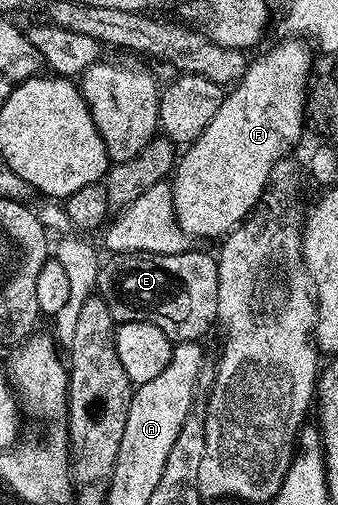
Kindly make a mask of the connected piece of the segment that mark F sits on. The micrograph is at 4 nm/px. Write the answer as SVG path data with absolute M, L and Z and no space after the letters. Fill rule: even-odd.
M284 39L288 41L280 41L273 49L265 51L261 57L253 56L248 63L248 70L245 71L240 80L231 86L224 94L224 102L222 107L218 107L218 112L214 114L214 119L210 119L210 123L206 127L206 131L202 131L202 135L198 135L198 139L194 139L191 145L187 146L179 154L178 160L174 166L174 172L170 177L172 186L172 202L174 203L174 211L176 212L176 222L182 227L182 231L187 233L189 238L196 237L217 237L223 238L232 232L241 221L247 218L248 214L260 204L268 187L268 182L272 179L272 173L276 170L279 161L285 160L289 156L288 153L300 141L300 136L304 133L304 117L306 121L306 110L310 105L310 85L308 89L308 76L312 73L312 53L314 49L307 40L304 39Z

